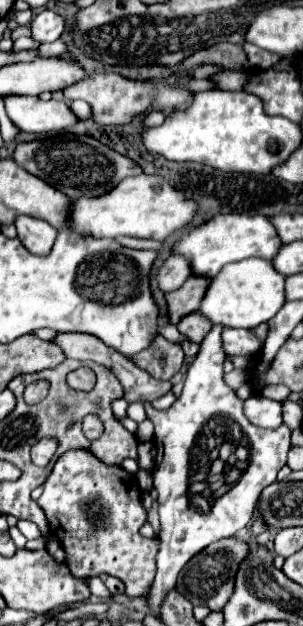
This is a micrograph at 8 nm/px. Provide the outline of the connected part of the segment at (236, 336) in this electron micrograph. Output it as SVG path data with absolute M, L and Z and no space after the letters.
M224 330L222 332L222 346L226 359L223 364L224 373L233 370L230 356L256 356L260 352L262 342L256 338L252 330Z

